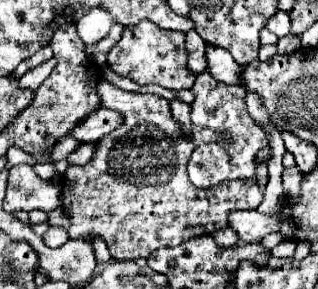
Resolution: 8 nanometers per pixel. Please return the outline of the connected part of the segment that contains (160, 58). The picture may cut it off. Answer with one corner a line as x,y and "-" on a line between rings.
142,21
134,27
124,27
122,39
108,53
108,67
118,75
130,77
138,85
156,83
166,89
190,89
194,85
194,75
186,67
188,53
184,49
184,33
166,31
150,21

